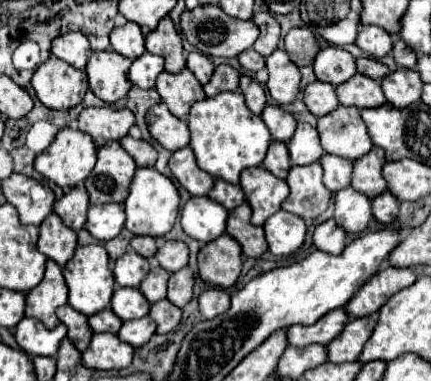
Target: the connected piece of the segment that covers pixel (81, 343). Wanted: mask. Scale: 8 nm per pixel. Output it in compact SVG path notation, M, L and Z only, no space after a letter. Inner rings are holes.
M70 305L58 307L56 315L68 327L68 339L74 343L74 347L78 351L84 351L92 339L92 331L88 327L88 317L74 311Z

